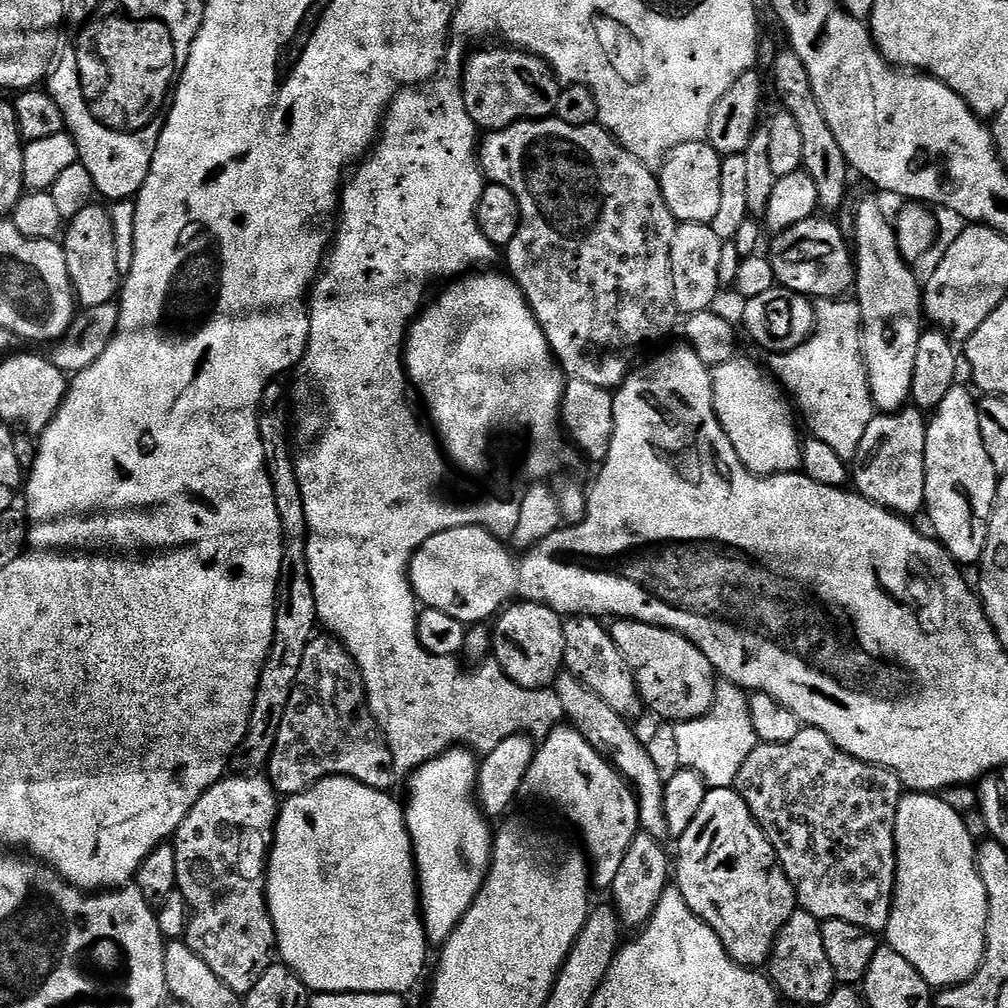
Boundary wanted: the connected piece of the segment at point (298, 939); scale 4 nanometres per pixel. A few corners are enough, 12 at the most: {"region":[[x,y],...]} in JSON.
{"region":[[328,776],[279,805],[278,956],[408,992],[430,945],[404,808]]}

